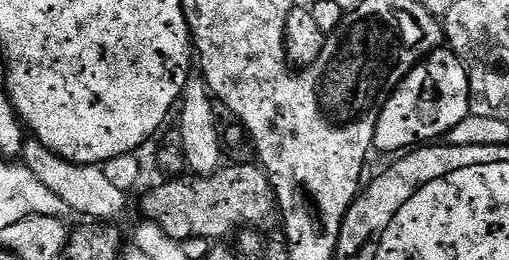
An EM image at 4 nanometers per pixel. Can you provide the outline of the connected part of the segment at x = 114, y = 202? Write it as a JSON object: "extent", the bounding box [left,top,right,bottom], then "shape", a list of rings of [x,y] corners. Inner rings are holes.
{"extent":[23,139,127,223],"shape":[[[36,139],[26,140],[23,164],[39,179],[40,183],[59,195],[66,203],[68,210],[82,213],[85,219],[96,219],[101,223],[109,223],[125,209],[127,194],[119,191],[108,181],[104,168],[96,165],[76,165],[53,153]]]}

